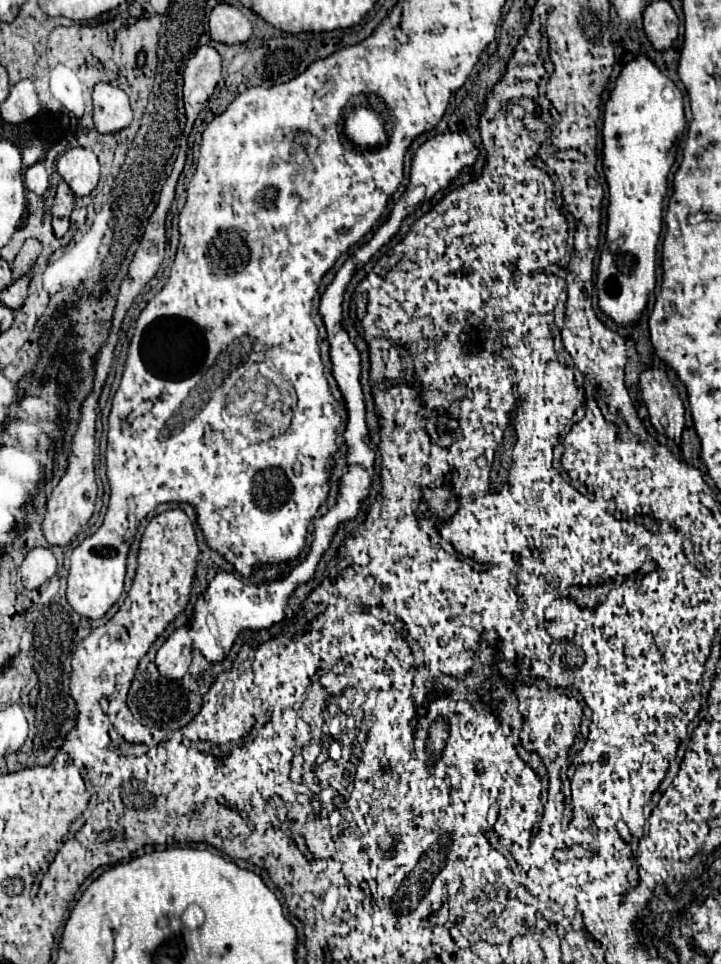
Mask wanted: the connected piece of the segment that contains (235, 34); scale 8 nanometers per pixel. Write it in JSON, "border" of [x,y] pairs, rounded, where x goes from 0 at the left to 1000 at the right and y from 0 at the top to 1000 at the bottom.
{"border":[[[302,4],[291,15],[291,39],[311,46],[333,46],[350,37],[347,21],[319,4]]]}

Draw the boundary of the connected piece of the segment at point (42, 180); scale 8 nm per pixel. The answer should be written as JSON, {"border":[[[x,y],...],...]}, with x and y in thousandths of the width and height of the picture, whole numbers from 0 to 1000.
{"border":[[[50,168],[47,172],[36,174],[36,178],[33,178],[33,191],[36,191],[36,195],[42,199],[47,199],[53,203],[64,199],[64,195],[67,195],[67,178],[64,178],[58,168]]]}

